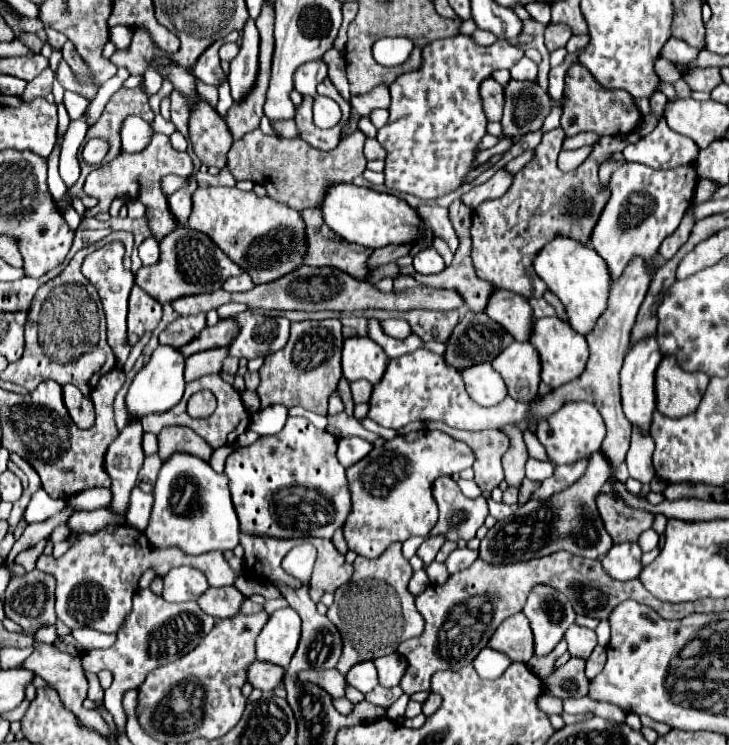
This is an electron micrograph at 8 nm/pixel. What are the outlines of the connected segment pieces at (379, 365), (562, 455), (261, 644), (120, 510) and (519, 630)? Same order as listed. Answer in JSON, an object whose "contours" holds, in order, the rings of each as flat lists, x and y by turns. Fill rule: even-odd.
{"contours":[[[353,336,343,344,343,376,351,382,365,378,377,384,387,368,387,354,371,338]],[[569,402,559,412,555,412,537,426,537,438,543,444,547,458,553,466,575,464,601,448,601,442,605,438,605,422,593,404]],[[291,608,269,616,257,638,257,660,287,668,301,638,301,618]],[[129,418,105,454,105,472,111,478,113,492,111,510,117,514,125,514,125,506,129,504,129,490,133,490,137,482,137,472,141,470,145,458,141,450,141,436,141,420]],[[523,614,509,616,493,632,489,648,507,654,511,660,527,662,533,656,533,634,529,620]]]}

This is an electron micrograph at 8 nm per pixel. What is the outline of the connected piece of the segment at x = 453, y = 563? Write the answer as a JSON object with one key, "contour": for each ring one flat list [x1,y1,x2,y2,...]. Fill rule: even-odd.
{"contour":[[457,548,453,550,447,560,445,566,449,570,449,574,455,574,457,570,463,570,465,566,471,566,477,560,477,550,469,550,469,548]]}

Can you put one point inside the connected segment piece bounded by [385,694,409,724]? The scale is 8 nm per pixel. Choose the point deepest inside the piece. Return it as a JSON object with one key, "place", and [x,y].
{"place":[395,712]}

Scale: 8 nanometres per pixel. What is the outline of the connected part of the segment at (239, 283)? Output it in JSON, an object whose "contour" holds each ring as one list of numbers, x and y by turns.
{"contour":[[239,274,239,276,231,276,231,278,227,278,225,280,225,284,223,284,223,288,227,290,227,292,247,292,247,290,251,290,255,284,251,282,251,278,249,278,249,274]]}

